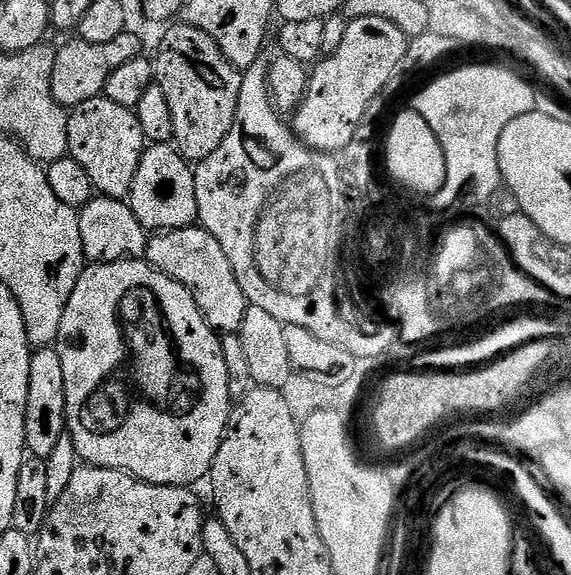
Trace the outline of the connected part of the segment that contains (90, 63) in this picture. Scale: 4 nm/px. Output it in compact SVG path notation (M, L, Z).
M129 30L118 34L111 42L86 42L73 38L65 42L61 48L55 49L54 70L50 78L50 86L54 98L66 110L82 106L82 102L90 102L90 98L103 93L106 82L110 82L110 74L120 69L125 62L134 62L134 58L142 55L140 40Z

